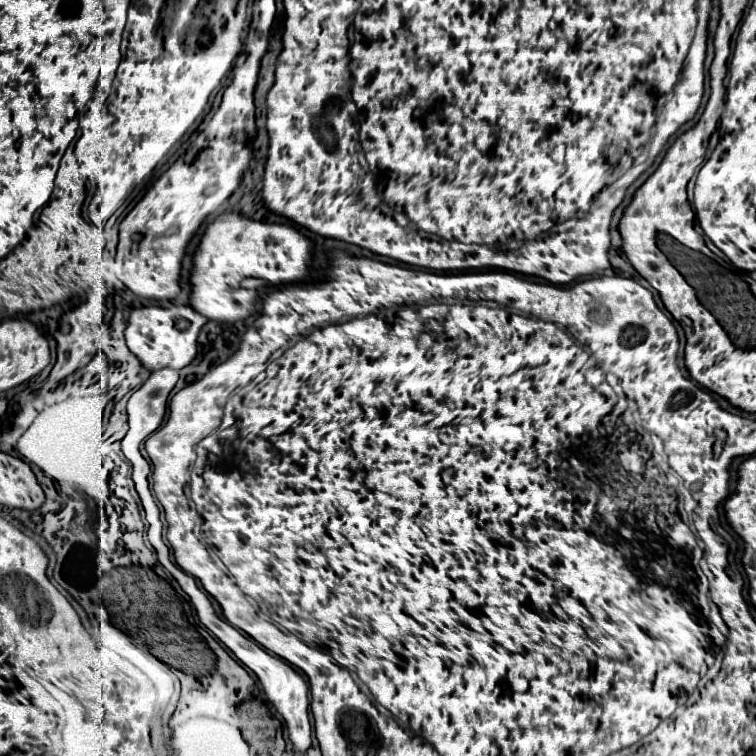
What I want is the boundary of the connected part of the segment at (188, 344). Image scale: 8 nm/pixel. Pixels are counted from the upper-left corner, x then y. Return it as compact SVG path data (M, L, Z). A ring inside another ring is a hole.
M175 304L175 306L145 306L131 312L125 338L129 350L141 360L147 370L161 370L185 368L197 354L197 336L205 326L207 318L195 312L189 304Z

